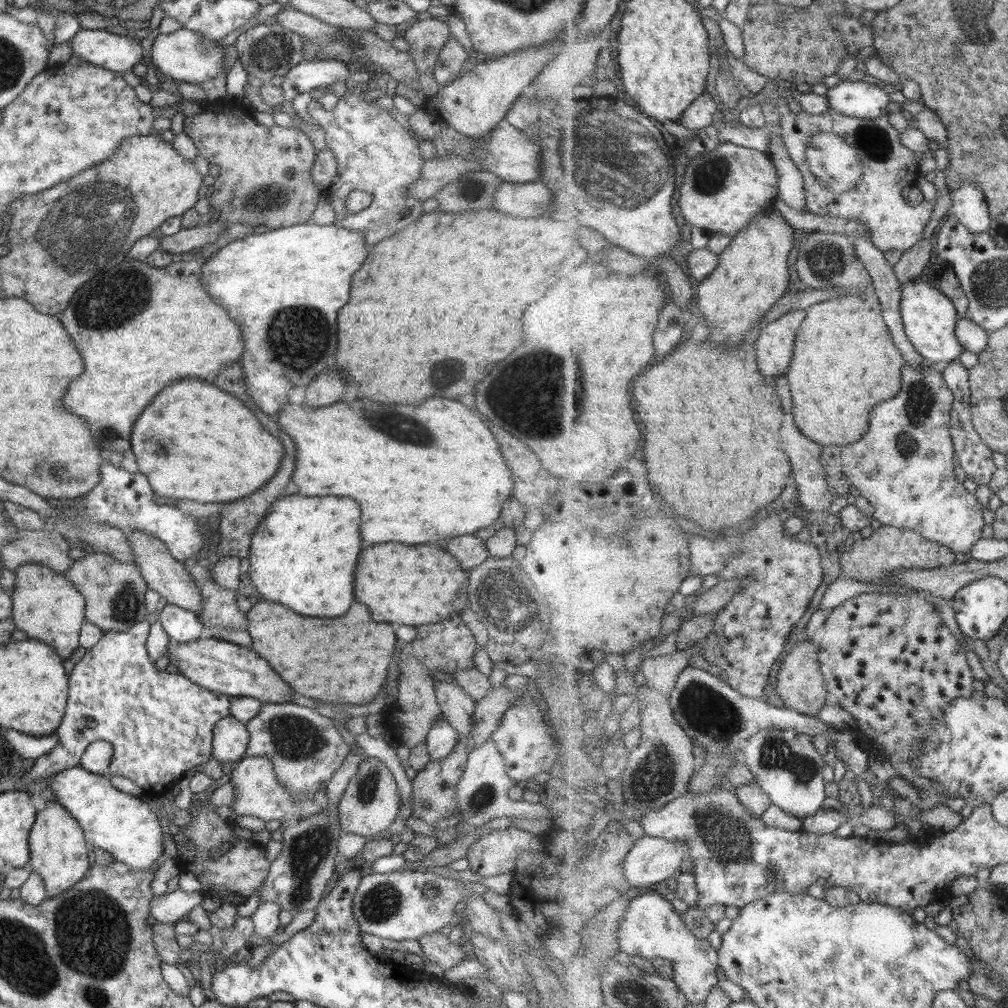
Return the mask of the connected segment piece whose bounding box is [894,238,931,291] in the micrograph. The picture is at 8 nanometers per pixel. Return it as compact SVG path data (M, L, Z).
M922 238L913 248L902 254L900 262L894 266L895 276L899 280L899 288L913 279L919 279L925 266L929 264L931 258L931 242L927 238Z

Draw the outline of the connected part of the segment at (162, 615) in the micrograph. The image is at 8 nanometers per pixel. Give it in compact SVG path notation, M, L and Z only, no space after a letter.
M162 603L156 613L158 623L171 642L184 643L197 640L205 634L202 622L195 613L167 603Z

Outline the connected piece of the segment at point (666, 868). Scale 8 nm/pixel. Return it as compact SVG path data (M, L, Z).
M644 835L636 839L624 864L624 876L631 886L663 886L664 880L675 876L689 857L689 846L664 838Z

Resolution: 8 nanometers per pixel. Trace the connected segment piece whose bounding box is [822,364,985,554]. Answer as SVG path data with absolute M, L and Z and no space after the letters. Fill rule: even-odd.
M906 364L902 368L903 374L903 388L899 392L899 396L895 396L895 400L887 400L887 404L881 404L879 408L875 408L875 416L871 416L871 428L867 432L867 436L863 436L860 441L841 446L841 445L829 445L825 446L825 452L823 452L822 463L826 472L828 472L827 480L828 486L830 486L831 492L835 494L847 495L849 494L849 488L851 485L855 486L861 495L868 500L868 502L874 507L875 515L878 521L883 525L891 525L899 528L910 528L916 530L919 534L926 536L929 540L945 544L951 548L955 553L969 554L973 551L974 544L983 536L983 526L985 526L985 520L983 520L983 506L981 502L977 500L977 496L970 494L965 490L965 486L955 478L955 468L953 462L955 462L954 440L952 439L951 429L951 410L954 403L954 394L949 388L943 373L933 370L932 367L914 367L913 365Z

